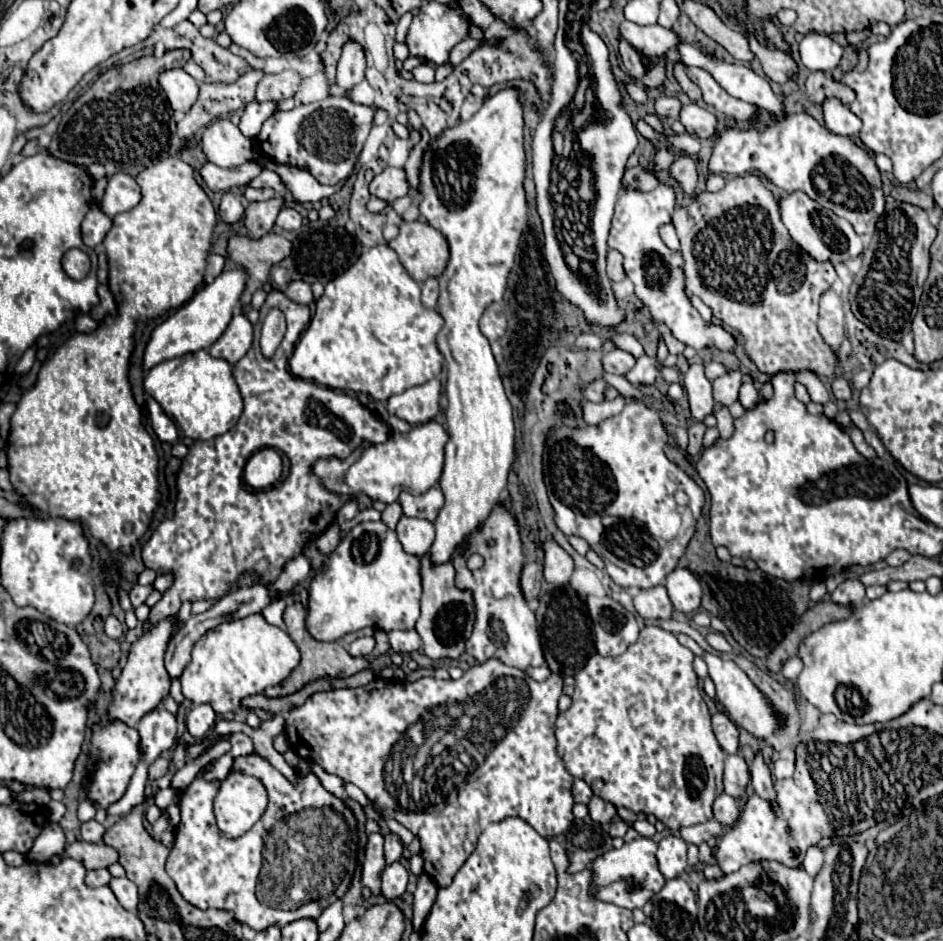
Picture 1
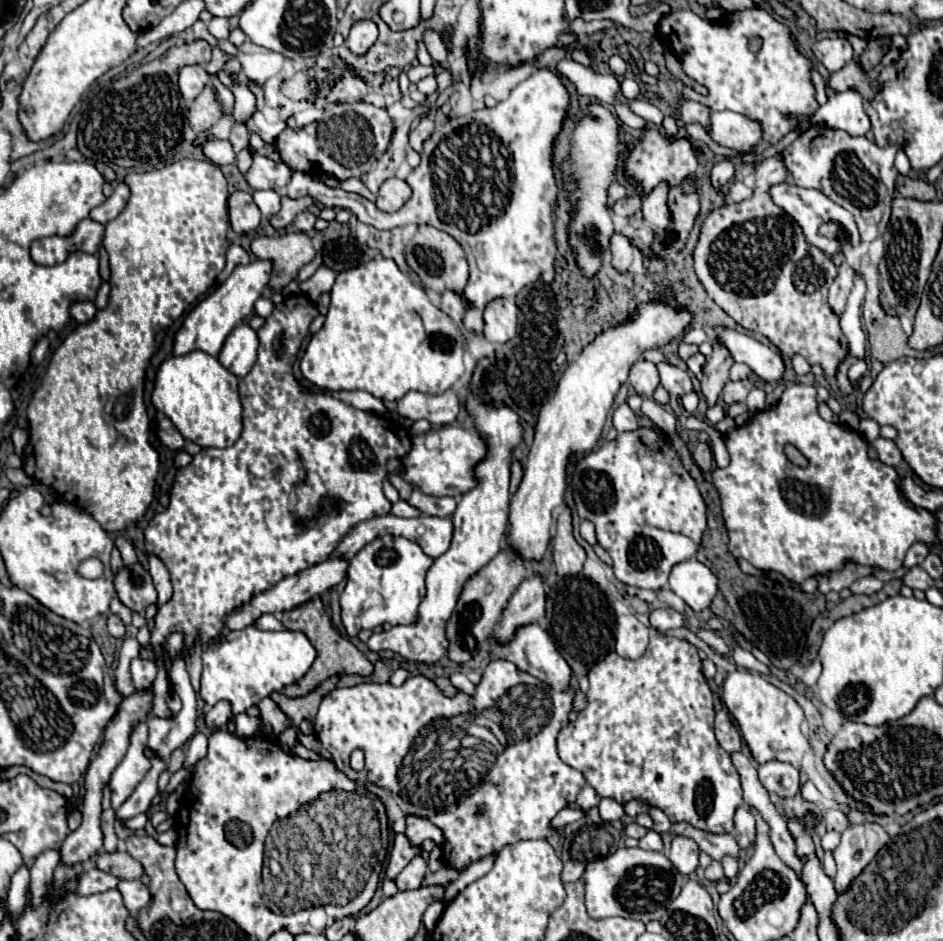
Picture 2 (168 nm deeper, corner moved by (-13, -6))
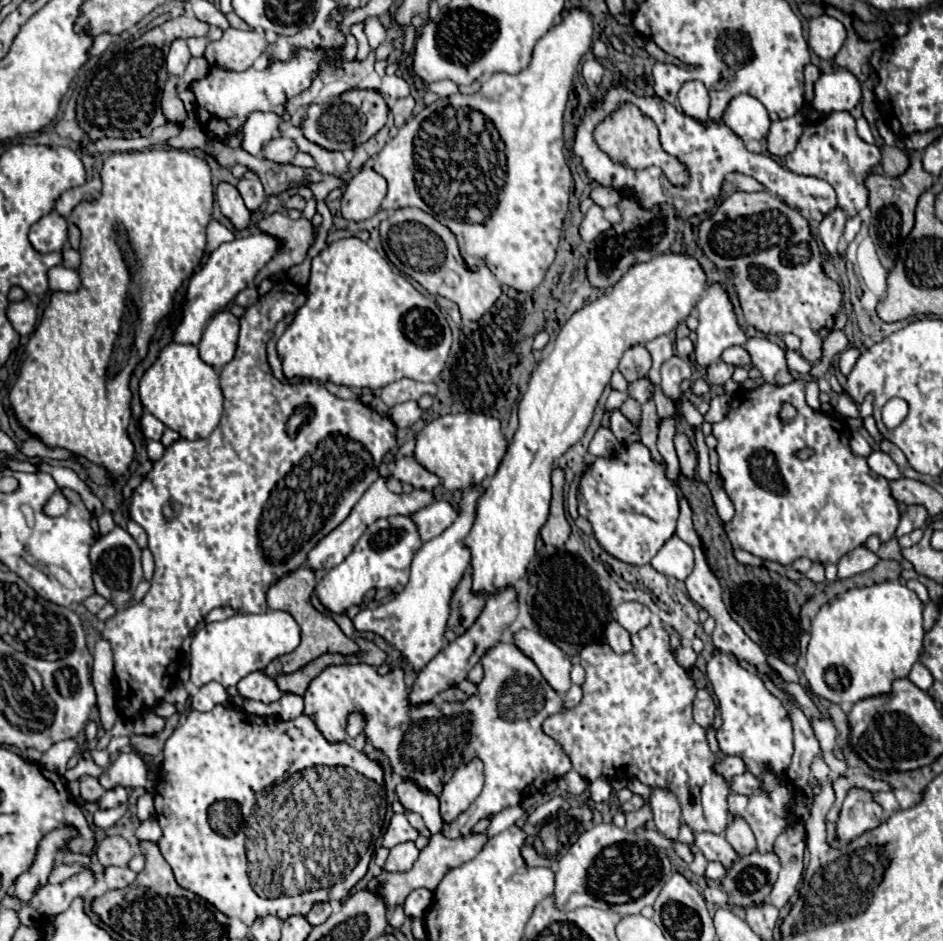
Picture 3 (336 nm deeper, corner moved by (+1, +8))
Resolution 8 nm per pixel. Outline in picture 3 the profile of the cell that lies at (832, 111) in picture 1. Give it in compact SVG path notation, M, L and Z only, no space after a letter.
M838 69L834 73L824 73L814 85L814 99L802 107L804 117L810 111L828 115L832 111L852 111L860 101L860 83L846 71Z

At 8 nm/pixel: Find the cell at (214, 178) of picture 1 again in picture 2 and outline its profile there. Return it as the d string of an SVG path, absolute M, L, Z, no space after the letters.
M256 155L246 181L250 183L252 189L272 189L276 193L284 193L288 181L292 179L294 169L290 165L286 165L284 161L276 163L270 157L264 155Z

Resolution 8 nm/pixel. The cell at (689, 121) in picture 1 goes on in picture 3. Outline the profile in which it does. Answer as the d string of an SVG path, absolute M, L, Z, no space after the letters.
M736 95L720 117L722 125L728 125L742 141L760 141L766 137L770 117L764 105L752 95Z

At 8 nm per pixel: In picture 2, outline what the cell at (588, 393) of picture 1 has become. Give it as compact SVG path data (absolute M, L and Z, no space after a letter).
M624 403L620 405L616 411L614 411L614 429L618 433L624 433L624 431L636 431L640 425L638 425L638 419L636 415L632 413L632 409Z

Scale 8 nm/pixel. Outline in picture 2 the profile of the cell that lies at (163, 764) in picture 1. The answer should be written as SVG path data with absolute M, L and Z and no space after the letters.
M182 747L174 749L172 755L170 755L170 761L168 761L168 771L170 771L170 773L176 773L176 771L182 767L184 757L186 757L186 755L184 755L184 749L182 749Z

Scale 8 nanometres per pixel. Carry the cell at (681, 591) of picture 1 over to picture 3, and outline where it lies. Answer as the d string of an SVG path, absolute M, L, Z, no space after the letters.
M674 535L652 557L650 565L658 573L662 573L666 577L674 577L678 581L686 581L686 577L694 569L694 553L692 553L692 547L688 543L684 543L680 537Z

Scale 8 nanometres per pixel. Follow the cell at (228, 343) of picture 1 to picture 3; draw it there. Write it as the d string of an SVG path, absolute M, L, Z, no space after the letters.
M230 309L218 311L208 321L202 341L198 345L202 361L220 371L228 361L232 361L236 353L236 341L238 341L238 319L230 313Z

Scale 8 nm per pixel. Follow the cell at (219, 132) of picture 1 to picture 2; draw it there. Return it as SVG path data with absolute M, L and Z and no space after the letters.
M236 123L234 129L232 129L232 133L230 133L230 143L234 145L234 151L236 151L236 153L248 145L248 137L250 137L250 135L248 135L244 123Z

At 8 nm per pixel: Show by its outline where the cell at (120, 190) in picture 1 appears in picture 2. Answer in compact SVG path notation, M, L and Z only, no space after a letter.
M118 183L118 185L114 187L114 193L112 193L102 205L94 207L88 217L90 217L92 221L98 221L98 223L106 223L106 221L110 221L110 219L116 219L118 213L122 211L122 207L126 207L126 199L128 199L128 197L130 197L128 187L126 187L124 183Z

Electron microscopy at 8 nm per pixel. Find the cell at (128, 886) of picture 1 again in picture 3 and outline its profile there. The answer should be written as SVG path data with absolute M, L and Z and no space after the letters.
M106 867L106 883L108 889L126 889L136 879L136 873L128 867Z

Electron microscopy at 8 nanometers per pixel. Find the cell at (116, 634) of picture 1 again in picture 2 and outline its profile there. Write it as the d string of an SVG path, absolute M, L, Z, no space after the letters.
M114 613L108 615L108 631L110 631L110 635L114 635L118 639L122 639L126 635L126 627L124 627L122 619L118 615L114 615Z

